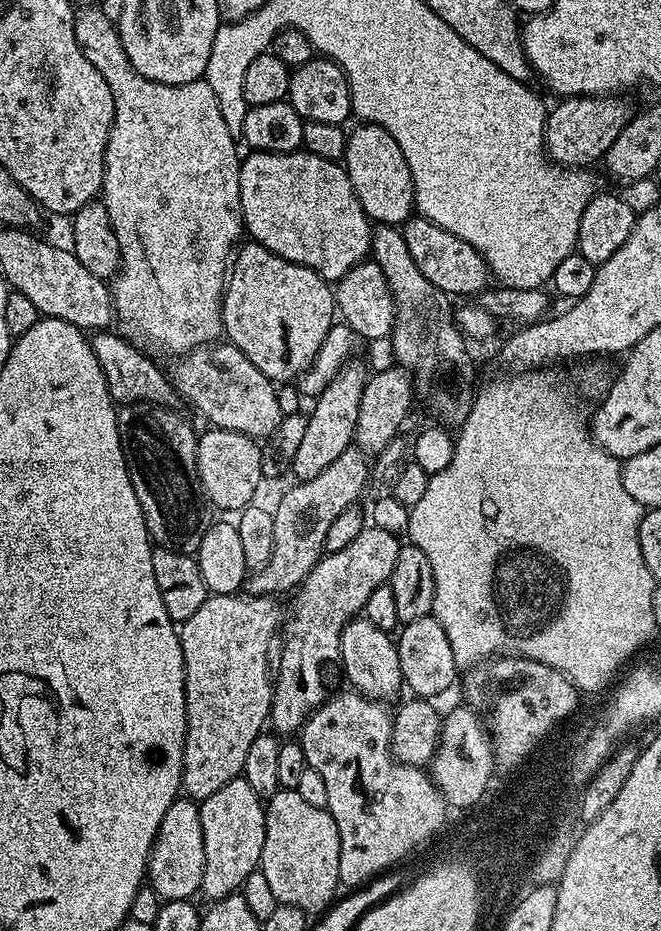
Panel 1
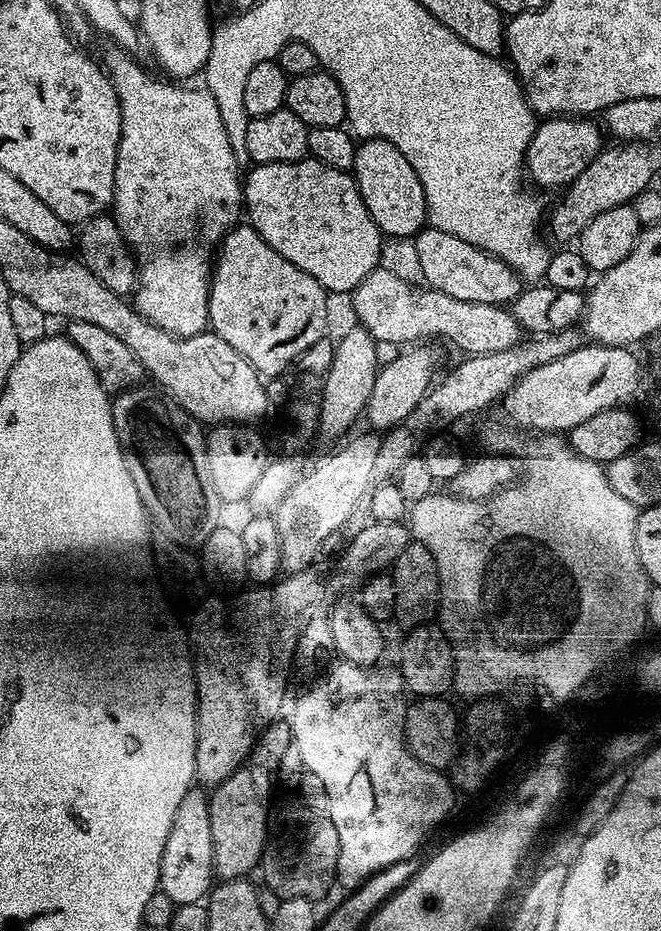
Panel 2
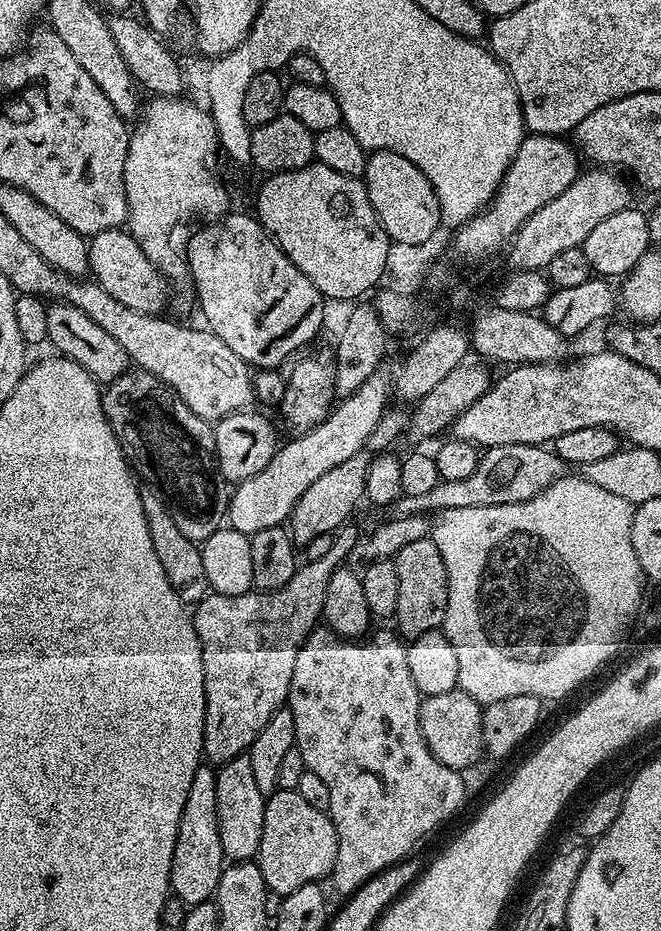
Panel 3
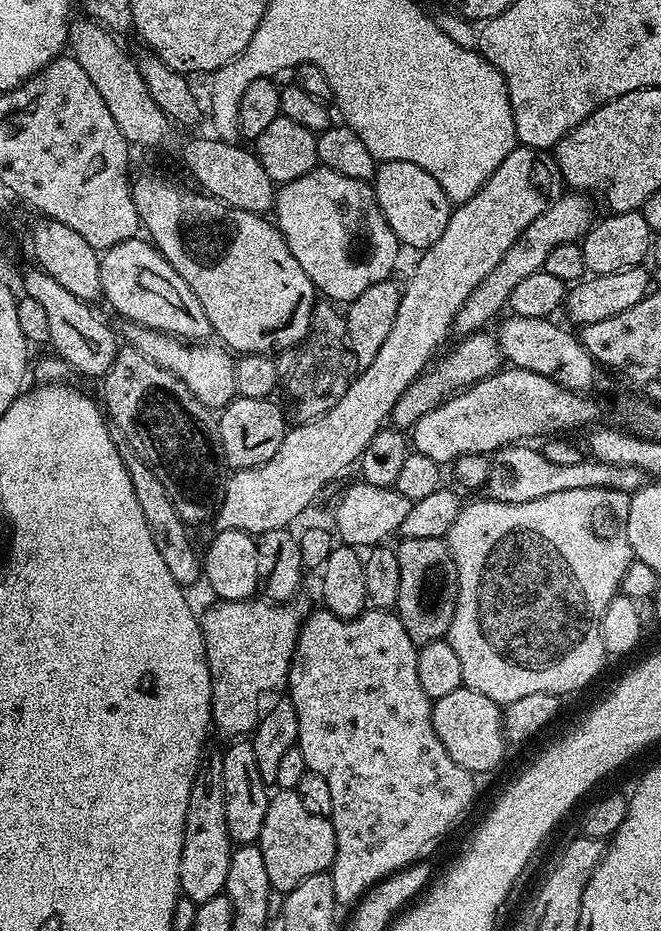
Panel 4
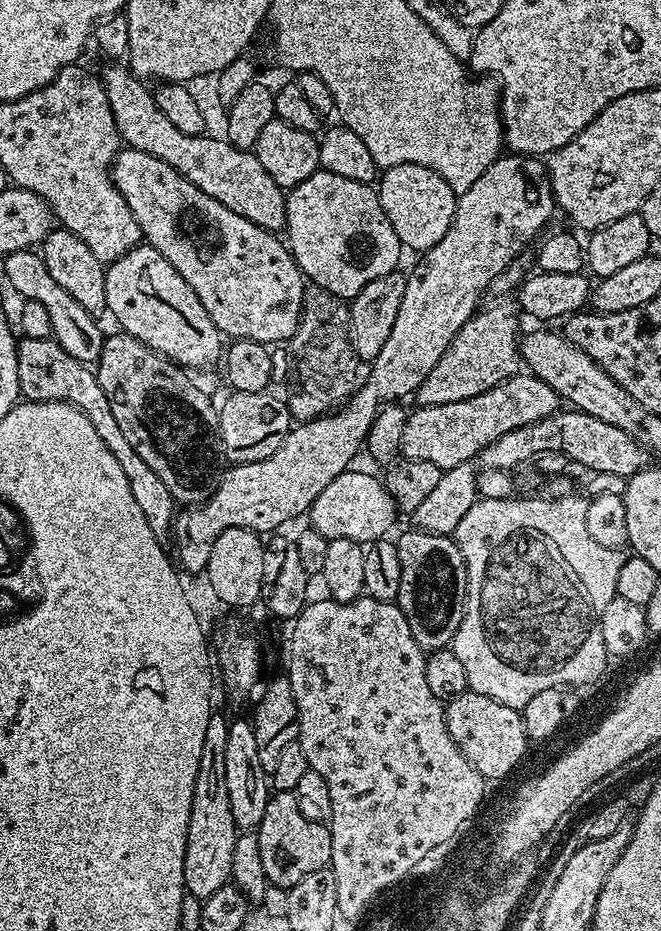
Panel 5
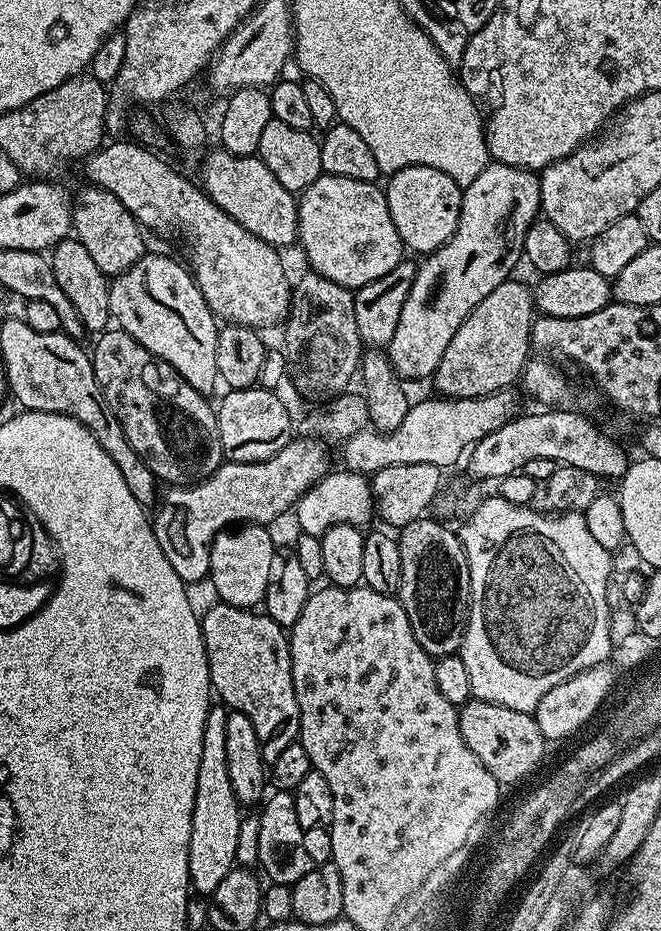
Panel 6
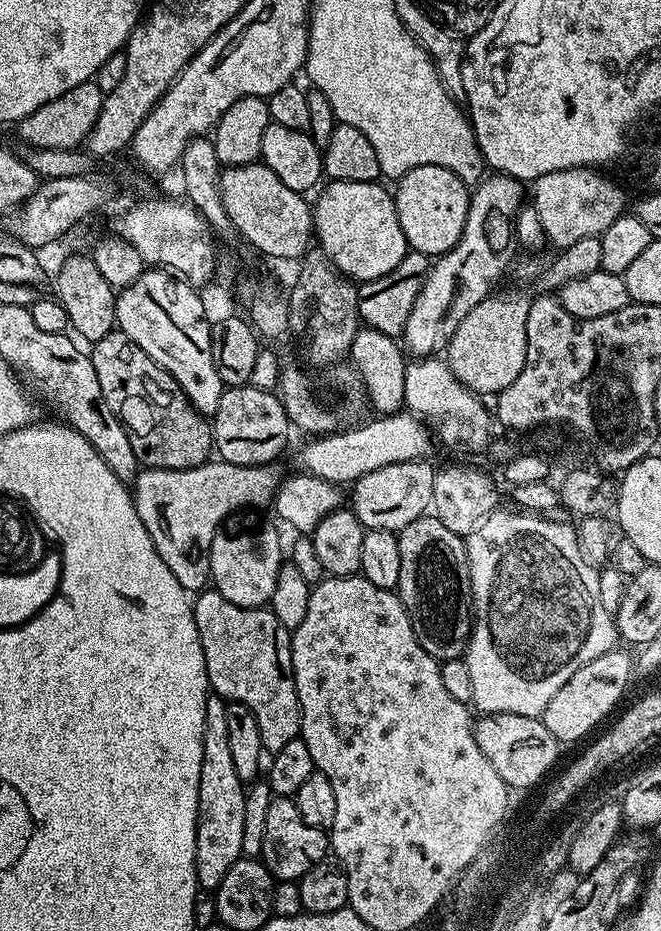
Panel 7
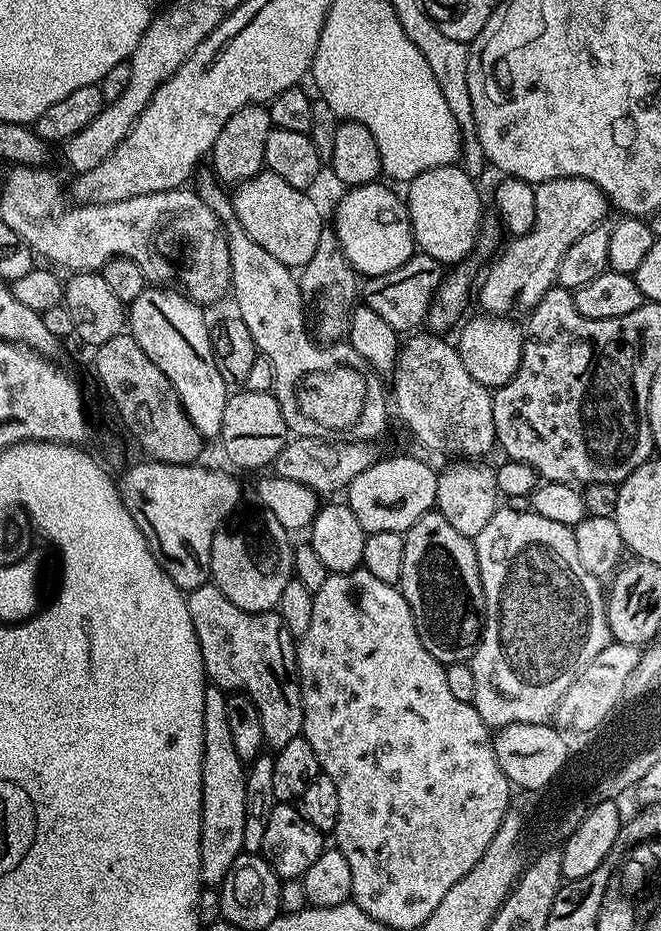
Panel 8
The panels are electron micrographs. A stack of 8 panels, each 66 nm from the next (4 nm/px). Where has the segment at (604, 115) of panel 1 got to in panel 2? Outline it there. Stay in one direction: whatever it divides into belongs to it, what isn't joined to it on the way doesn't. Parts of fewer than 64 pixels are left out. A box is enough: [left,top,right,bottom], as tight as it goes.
[524,116,605,188]

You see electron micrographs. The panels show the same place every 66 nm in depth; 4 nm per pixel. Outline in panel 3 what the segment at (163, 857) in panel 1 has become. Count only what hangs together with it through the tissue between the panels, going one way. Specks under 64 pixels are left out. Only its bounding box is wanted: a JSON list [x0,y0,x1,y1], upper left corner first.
[170,766,226,905]

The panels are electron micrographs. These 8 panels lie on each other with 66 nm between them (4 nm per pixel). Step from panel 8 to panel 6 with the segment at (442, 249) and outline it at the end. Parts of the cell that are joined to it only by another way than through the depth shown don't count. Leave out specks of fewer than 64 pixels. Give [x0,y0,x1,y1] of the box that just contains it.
[384,166,464,253]

